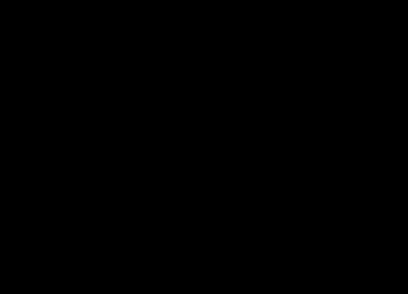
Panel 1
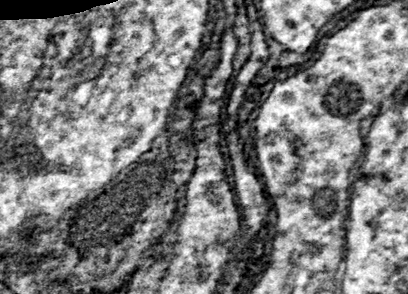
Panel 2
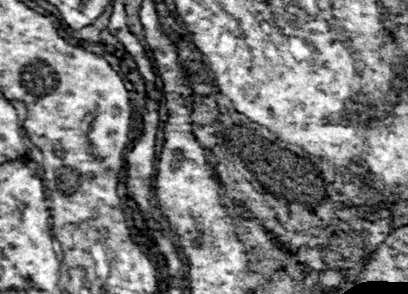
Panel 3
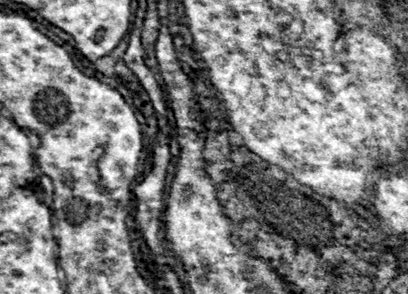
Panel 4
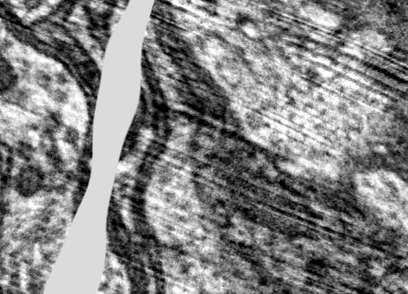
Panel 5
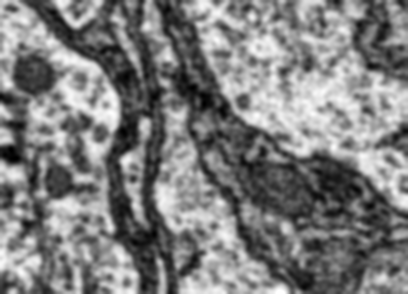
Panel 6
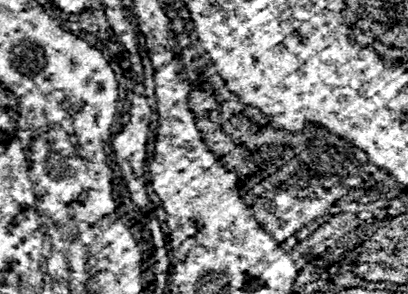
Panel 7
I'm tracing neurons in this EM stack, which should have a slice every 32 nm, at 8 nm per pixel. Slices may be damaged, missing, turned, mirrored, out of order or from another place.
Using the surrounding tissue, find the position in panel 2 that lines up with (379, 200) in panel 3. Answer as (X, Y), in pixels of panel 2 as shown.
(15, 252)

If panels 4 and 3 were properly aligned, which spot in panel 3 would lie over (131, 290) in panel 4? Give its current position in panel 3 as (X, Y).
(126, 258)

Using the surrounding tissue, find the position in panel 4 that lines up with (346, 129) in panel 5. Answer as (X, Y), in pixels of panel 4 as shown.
(377, 138)

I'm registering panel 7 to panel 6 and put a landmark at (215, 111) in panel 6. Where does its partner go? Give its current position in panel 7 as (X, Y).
(210, 90)

